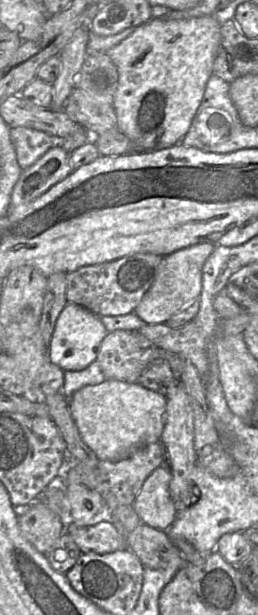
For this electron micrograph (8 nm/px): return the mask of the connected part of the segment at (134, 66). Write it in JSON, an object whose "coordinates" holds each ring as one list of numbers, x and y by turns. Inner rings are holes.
{"coordinates":[[211,16,167,20,151,18,105,53,116,65,119,79,114,97,117,128,141,151,170,148,181,143,201,105,221,41,221,25]]}

